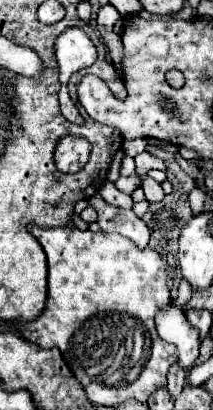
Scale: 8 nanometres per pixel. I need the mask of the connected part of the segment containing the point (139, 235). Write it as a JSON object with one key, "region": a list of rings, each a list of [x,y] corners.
{"region":[[[100,194],[92,196],[90,204],[98,210],[98,226],[102,232],[122,234],[122,236],[130,238],[134,242],[134,246],[138,246],[140,250],[144,250],[148,246],[150,232],[148,232],[146,224],[132,210],[110,206],[100,198]]]}

